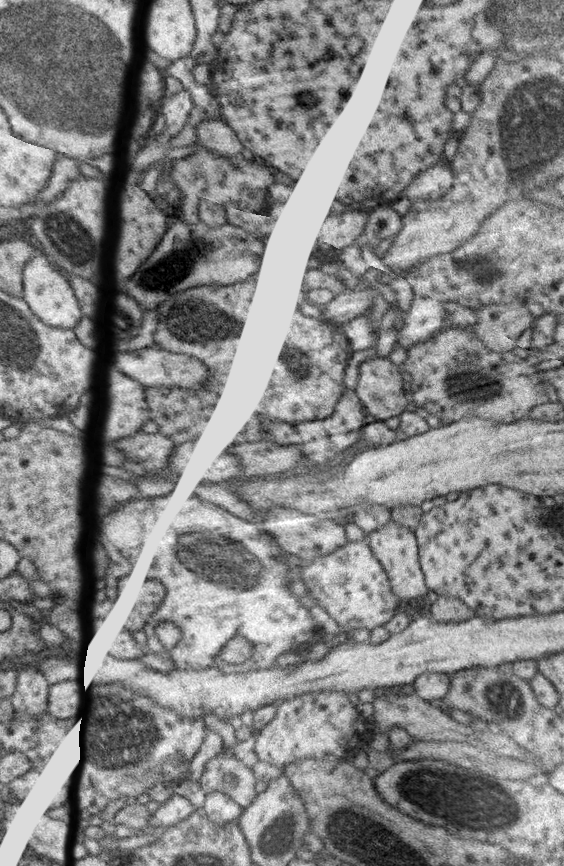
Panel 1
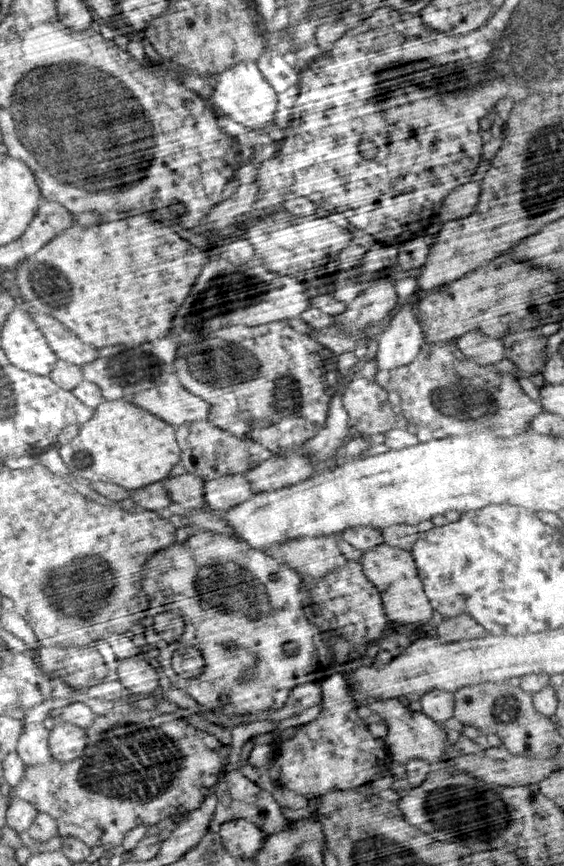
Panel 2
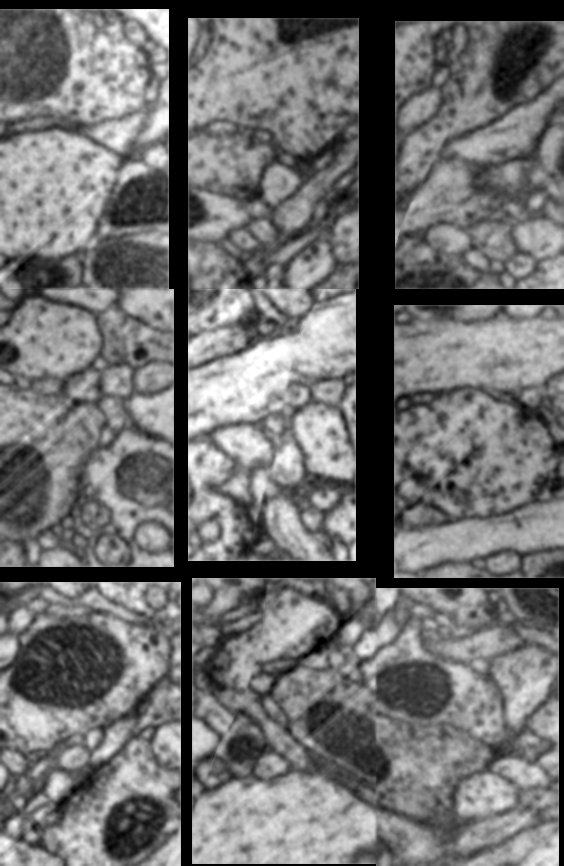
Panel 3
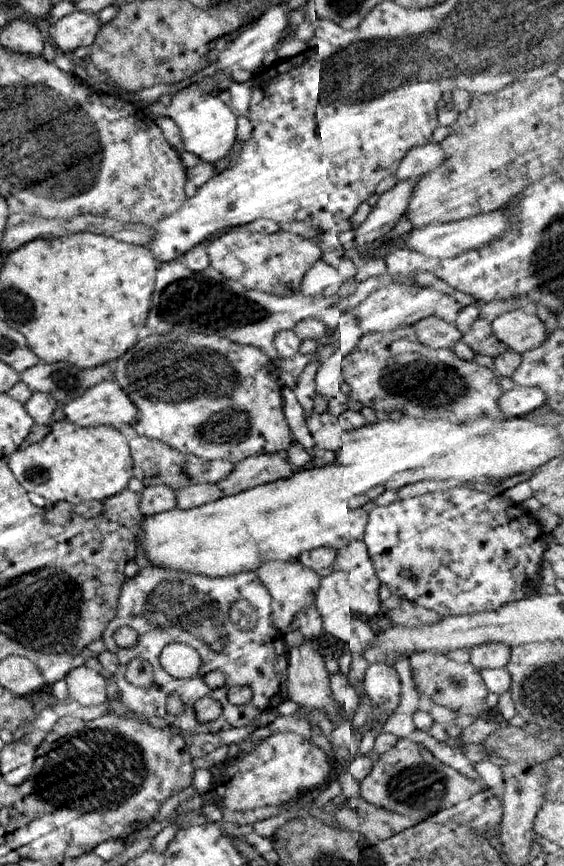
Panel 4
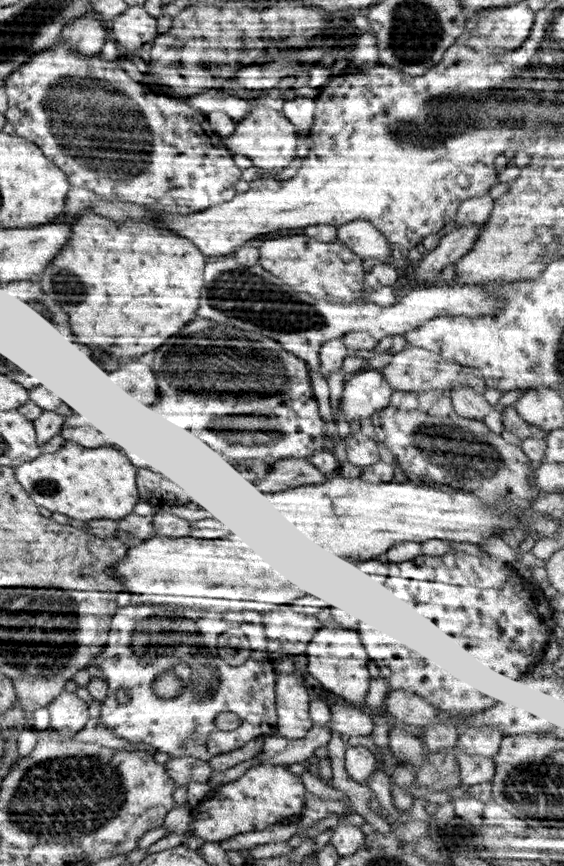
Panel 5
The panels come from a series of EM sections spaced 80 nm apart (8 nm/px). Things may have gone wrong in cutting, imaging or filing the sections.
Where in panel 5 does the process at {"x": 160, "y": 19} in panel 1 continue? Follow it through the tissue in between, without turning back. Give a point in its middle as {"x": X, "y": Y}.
{"x": 263, "y": 135}

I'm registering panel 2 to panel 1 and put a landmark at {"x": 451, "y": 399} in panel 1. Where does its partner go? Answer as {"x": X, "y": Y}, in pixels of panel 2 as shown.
{"x": 439, "y": 414}

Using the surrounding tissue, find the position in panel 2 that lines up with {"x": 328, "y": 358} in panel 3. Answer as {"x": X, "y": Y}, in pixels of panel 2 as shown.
{"x": 402, "y": 506}

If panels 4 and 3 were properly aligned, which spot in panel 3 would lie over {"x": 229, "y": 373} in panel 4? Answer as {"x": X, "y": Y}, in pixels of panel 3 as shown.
{"x": 196, "y": 277}

